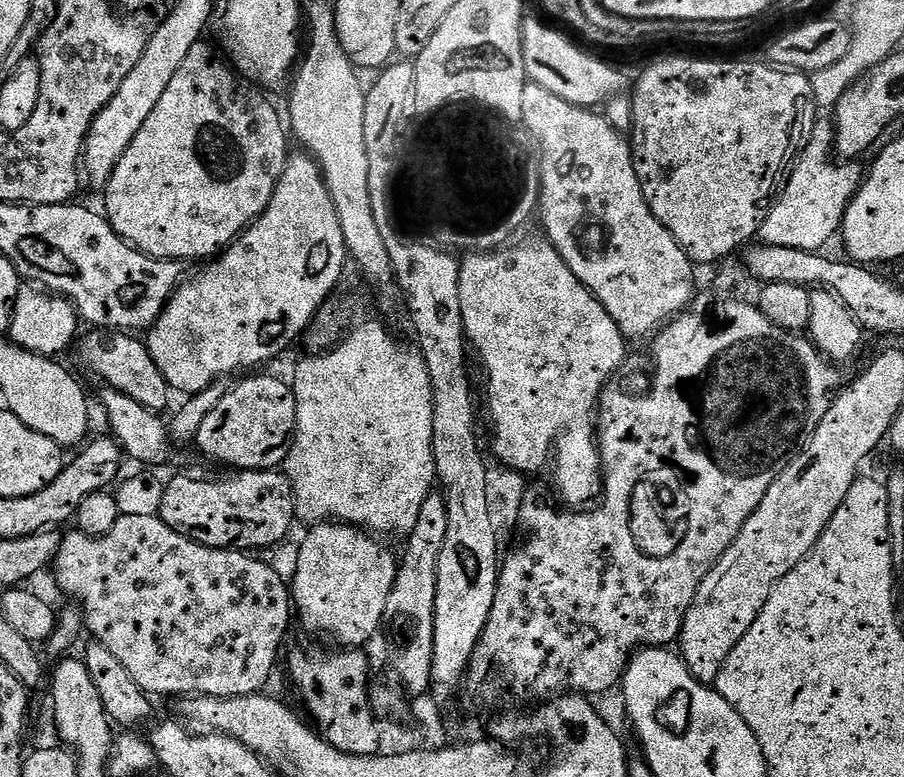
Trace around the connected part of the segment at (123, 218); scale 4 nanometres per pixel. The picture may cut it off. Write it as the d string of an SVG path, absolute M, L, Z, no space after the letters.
M201 42L192 47L190 54L186 54L182 66L178 66L178 74L174 74L174 78L170 78L170 86L166 86L162 98L151 111L150 118L146 118L146 122L142 122L142 130L138 130L138 134L134 134L134 142L130 142L130 146L126 146L126 154L122 154L122 158L116 163L110 174L108 183L102 189L102 195L104 195L102 212L111 228L139 252L144 252L159 260L179 260L181 262L200 260L199 262L204 262L227 248L253 220L257 220L264 213L274 194L276 183L280 181L284 163L290 155L290 149L288 149L290 136L286 131L286 124L281 113L279 116L275 106L263 96L265 93L259 87L241 79L231 63L215 47L213 48L207 42Z

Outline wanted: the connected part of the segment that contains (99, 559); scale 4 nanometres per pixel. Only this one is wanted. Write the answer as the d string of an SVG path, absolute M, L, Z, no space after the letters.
M138 514L133 516L120 516L118 522L114 522L114 527L110 529L110 534L105 536L88 536L85 532L72 530L69 536L65 535L60 541L60 548L57 551L54 561L54 575L57 580L57 586L65 597L71 598L78 605L81 612L84 614L84 626L89 636L95 643L106 646L106 650L110 650L110 654L114 654L114 658L118 658L118 662L122 662L122 666L126 666L127 672L130 673L130 678L134 678L134 682L138 682L138 686L144 691L151 694L153 697L159 696L188 696L187 698L195 698L198 696L216 696L218 699L234 698L235 696L255 696L263 693L264 688L268 684L268 679L272 676L272 671L276 668L276 659L280 656L280 643L284 640L284 635L288 632L288 623L293 623L294 620L294 605L290 595L289 585L271 568L268 564L263 564L260 560L255 560L255 555L249 554L244 550L229 550L227 548L207 548L198 542L194 542L190 538L186 538L182 534L178 534L174 530L170 530L170 526L166 526L166 522L162 522L159 516L151 516L150 518L142 518Z

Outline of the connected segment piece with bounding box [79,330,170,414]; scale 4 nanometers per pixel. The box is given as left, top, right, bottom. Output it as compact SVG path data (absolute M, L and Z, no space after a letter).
M92 330L89 333L84 341L79 341L80 360L101 380L101 385L126 394L126 398L134 398L134 402L146 410L163 413L163 408L168 404L170 389L154 358L150 358L147 343L135 335L115 330Z

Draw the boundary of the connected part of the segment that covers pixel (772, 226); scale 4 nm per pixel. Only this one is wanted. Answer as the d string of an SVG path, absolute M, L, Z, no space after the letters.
M817 119L804 153L798 156L776 202L762 222L759 239L770 246L820 252L823 244L837 239L844 215L862 183L862 172L852 162L834 159L834 124L831 119Z

